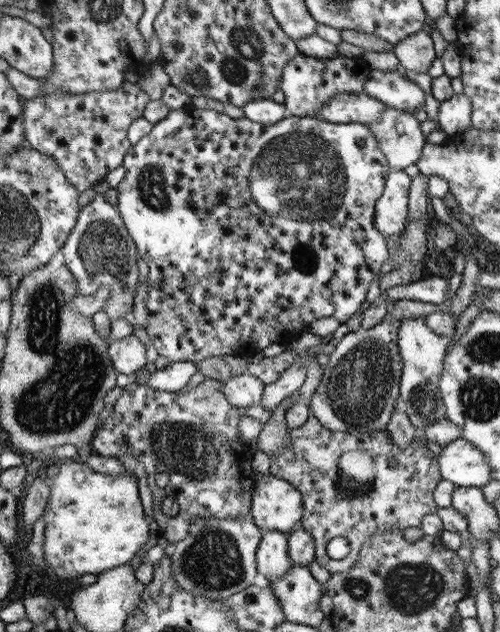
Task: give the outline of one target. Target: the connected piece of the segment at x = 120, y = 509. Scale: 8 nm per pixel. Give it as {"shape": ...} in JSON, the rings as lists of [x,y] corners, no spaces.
{"shape":[[[65,463],[53,477],[53,487],[45,504],[45,541],[43,557],[59,578],[80,577],[85,573],[97,575],[106,569],[128,563],[147,543],[149,519],[142,510],[136,481],[127,474],[102,474],[85,463]]]}

